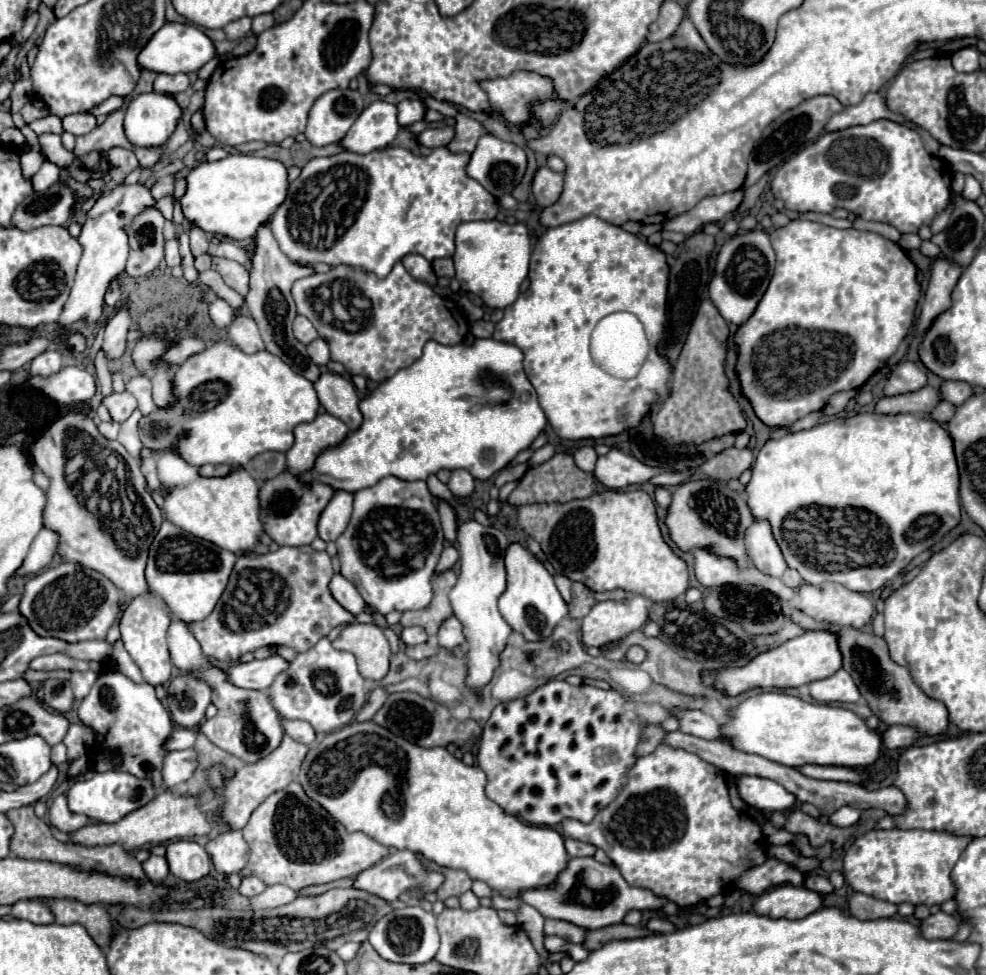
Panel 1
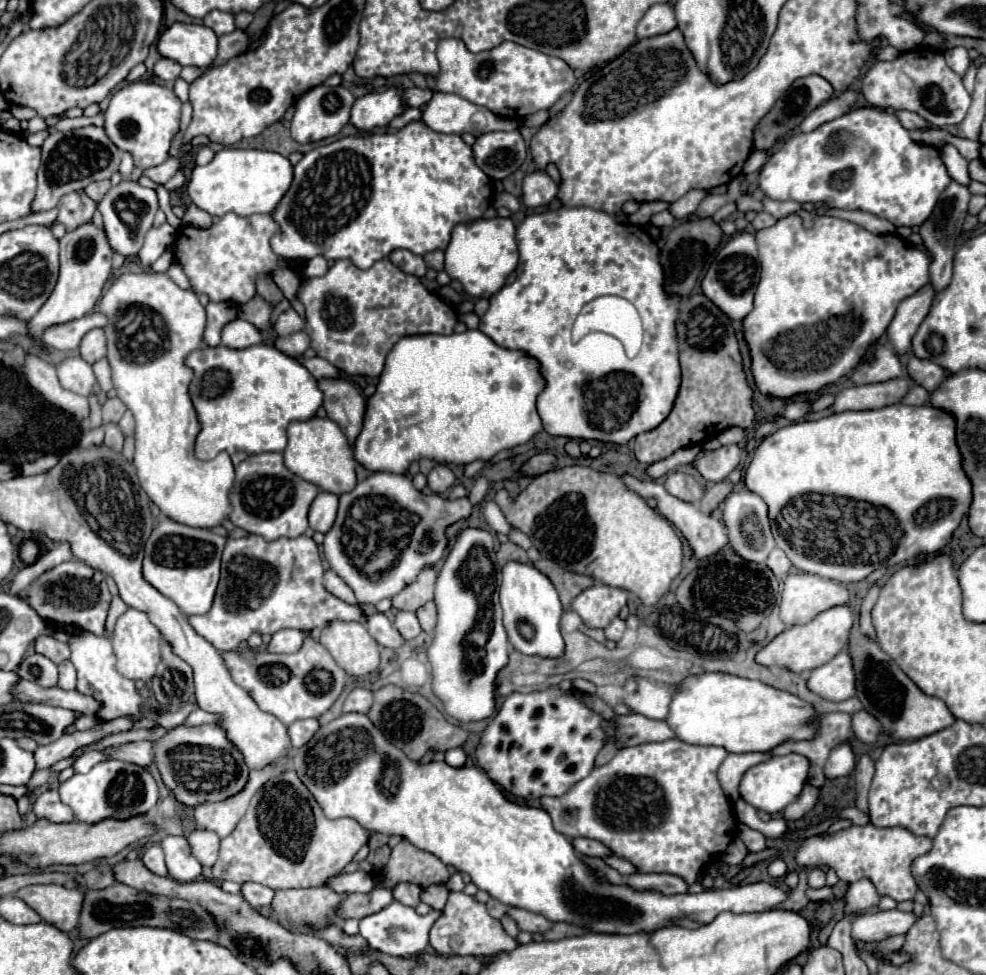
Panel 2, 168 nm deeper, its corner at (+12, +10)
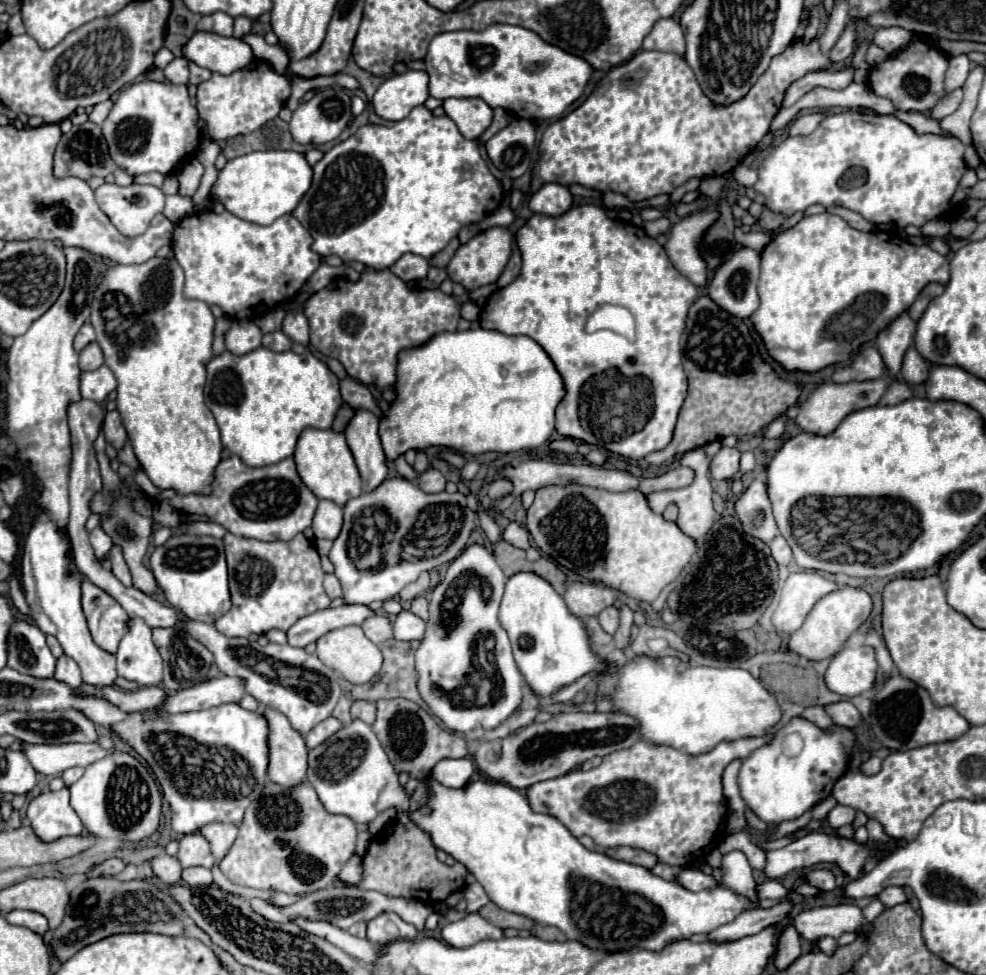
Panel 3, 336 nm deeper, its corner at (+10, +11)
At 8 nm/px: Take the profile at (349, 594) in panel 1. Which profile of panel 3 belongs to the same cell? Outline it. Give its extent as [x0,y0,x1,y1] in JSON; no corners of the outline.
[324,574,342,598]

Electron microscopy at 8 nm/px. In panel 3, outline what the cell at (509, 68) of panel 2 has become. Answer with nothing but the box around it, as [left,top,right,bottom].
[426,24,592,118]

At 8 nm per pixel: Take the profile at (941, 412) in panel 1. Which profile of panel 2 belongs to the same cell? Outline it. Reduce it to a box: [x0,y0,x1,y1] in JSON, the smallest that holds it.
[902,385,930,405]

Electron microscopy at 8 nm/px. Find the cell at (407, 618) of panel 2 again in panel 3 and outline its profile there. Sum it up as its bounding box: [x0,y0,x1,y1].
[394,610,426,640]

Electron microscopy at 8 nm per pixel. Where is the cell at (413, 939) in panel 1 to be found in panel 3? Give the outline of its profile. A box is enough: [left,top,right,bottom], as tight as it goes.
[366,912,420,946]

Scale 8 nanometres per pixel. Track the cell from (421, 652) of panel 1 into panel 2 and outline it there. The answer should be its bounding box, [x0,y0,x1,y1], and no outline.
[366,613,404,649]

